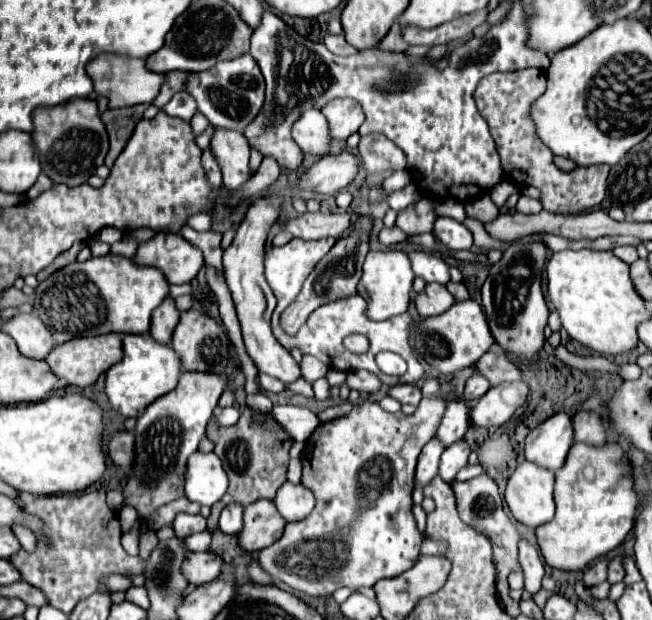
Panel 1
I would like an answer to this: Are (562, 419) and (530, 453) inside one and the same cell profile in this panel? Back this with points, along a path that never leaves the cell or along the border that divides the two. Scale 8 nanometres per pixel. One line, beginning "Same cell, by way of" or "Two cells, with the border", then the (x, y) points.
Same cell, by way of (550, 439)

